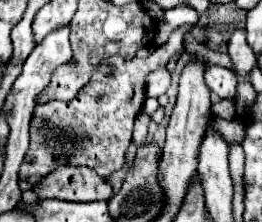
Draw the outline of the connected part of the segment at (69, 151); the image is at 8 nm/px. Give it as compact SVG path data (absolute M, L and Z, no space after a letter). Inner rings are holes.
M180 26L172 32L170 40L166 46L154 50L154 54L150 54L148 58L140 60L140 58L132 58L132 60L124 60L122 56L110 56L106 58L106 66L102 64L100 70L90 78L90 82L78 92L78 96L72 102L64 102L64 100L50 100L46 104L36 104L34 114L32 114L32 122L30 122L30 148L26 154L26 162L22 162L22 170L20 170L20 178L22 180L30 180L30 178L44 178L50 172L54 172L58 166L88 166L92 170L98 172L98 176L108 178L114 170L120 170L126 162L126 150L130 146L132 140L132 128L134 128L134 120L142 110L144 98L146 98L146 76L148 72L156 70L158 66L168 64L168 58L176 52L182 52L182 36L184 30L188 30L190 26ZM110 68L114 70L112 76L108 76ZM56 128L60 130L62 138L60 144L64 146L64 154L56 154Z

